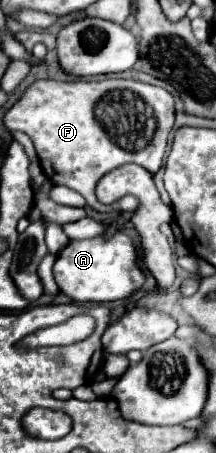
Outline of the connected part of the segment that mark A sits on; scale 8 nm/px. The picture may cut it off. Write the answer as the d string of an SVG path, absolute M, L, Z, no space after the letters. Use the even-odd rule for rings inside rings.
M116 232L108 240L104 240L104 236L96 236L90 240L70 240L70 244L56 256L54 280L58 284L58 290L74 302L122 300L136 292L146 280L146 272L136 264L136 258L138 256L134 242L120 232Z

